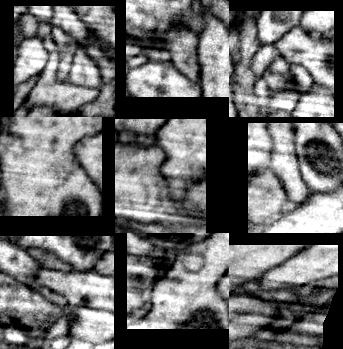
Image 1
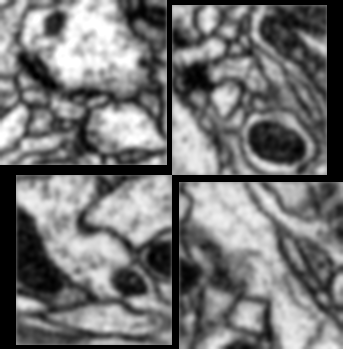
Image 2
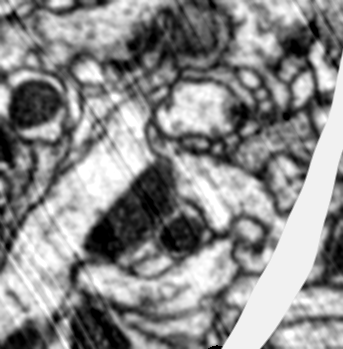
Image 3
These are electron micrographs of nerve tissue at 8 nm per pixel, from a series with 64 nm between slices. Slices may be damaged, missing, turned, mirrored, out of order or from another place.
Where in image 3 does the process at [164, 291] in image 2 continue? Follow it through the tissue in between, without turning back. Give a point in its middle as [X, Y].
[152, 268]

